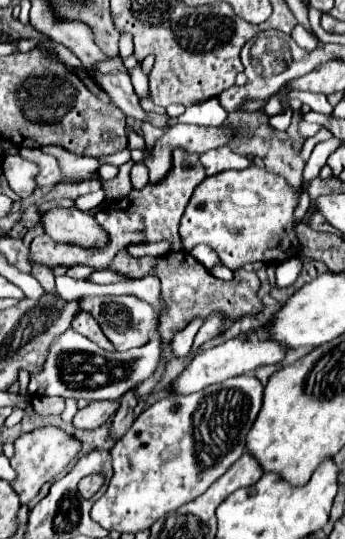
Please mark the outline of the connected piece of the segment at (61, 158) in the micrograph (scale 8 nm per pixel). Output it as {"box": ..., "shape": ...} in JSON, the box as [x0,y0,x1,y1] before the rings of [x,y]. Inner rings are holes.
{"box":[42,147,102,183],"shape":[[[42,147],[42,151],[48,155],[54,155],[58,159],[64,181],[76,181],[76,183],[90,181],[102,167],[102,161],[97,158],[78,157],[60,147]]]}

